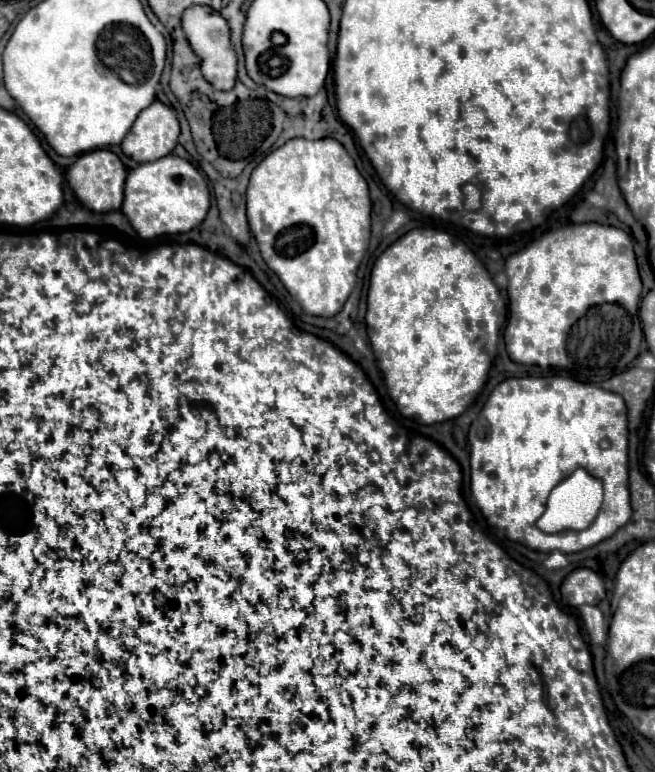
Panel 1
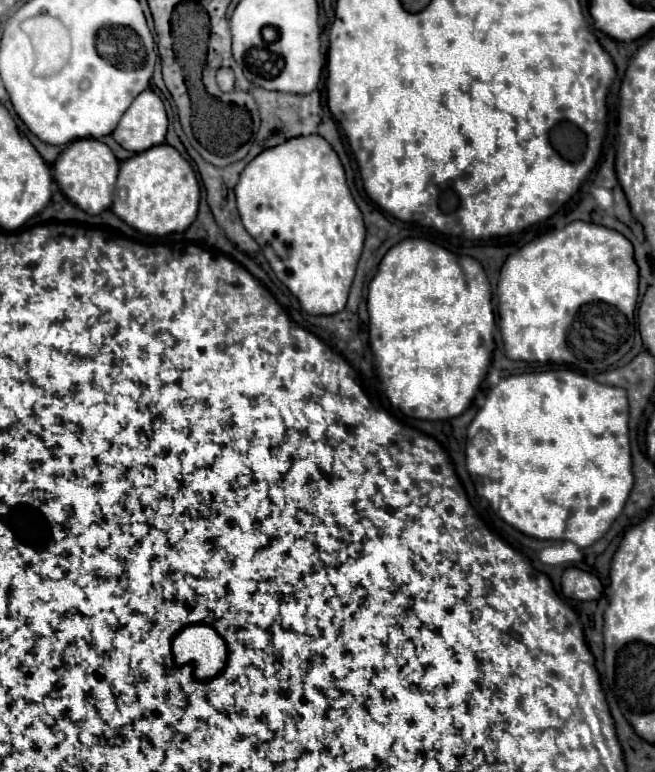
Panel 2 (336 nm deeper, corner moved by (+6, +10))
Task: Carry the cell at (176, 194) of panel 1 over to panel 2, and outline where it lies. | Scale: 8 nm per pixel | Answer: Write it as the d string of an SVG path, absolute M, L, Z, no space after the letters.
M170 144L152 146L120 164L114 190L114 214L142 234L164 236L184 232L196 218L200 186L192 166Z

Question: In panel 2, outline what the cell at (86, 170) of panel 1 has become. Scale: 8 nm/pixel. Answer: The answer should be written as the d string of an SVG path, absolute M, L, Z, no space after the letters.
M74 140L68 148L62 150L58 160L54 162L54 178L62 192L84 212L100 214L110 208L114 184L118 176L120 162L112 154L112 150L100 140Z

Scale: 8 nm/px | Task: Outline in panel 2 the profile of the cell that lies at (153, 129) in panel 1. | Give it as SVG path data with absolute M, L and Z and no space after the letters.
M144 90L124 112L112 138L130 152L144 152L164 142L166 128L168 116L164 102L152 90Z

